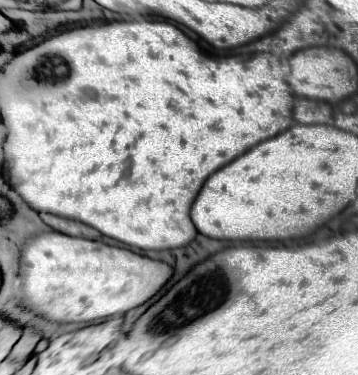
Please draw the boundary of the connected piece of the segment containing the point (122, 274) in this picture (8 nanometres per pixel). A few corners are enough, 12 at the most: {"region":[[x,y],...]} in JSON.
{"region":[[42,233],[22,247],[22,303],[62,323],[124,315],[174,269]]}

